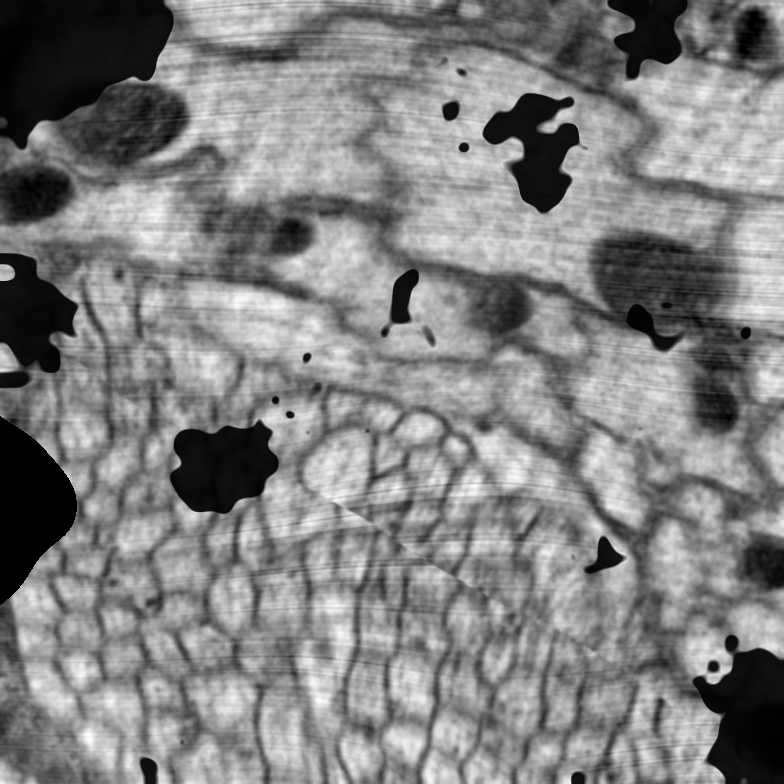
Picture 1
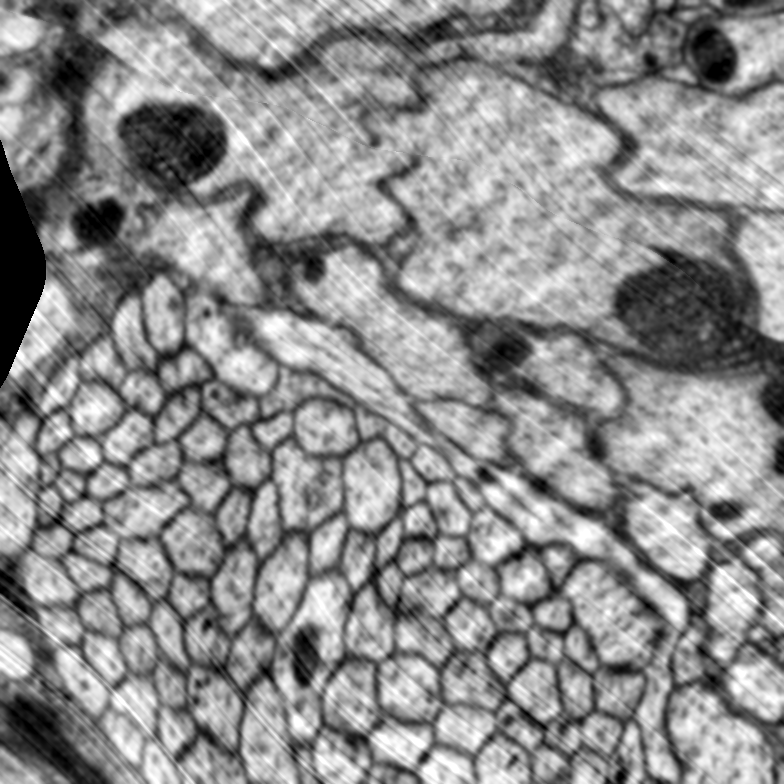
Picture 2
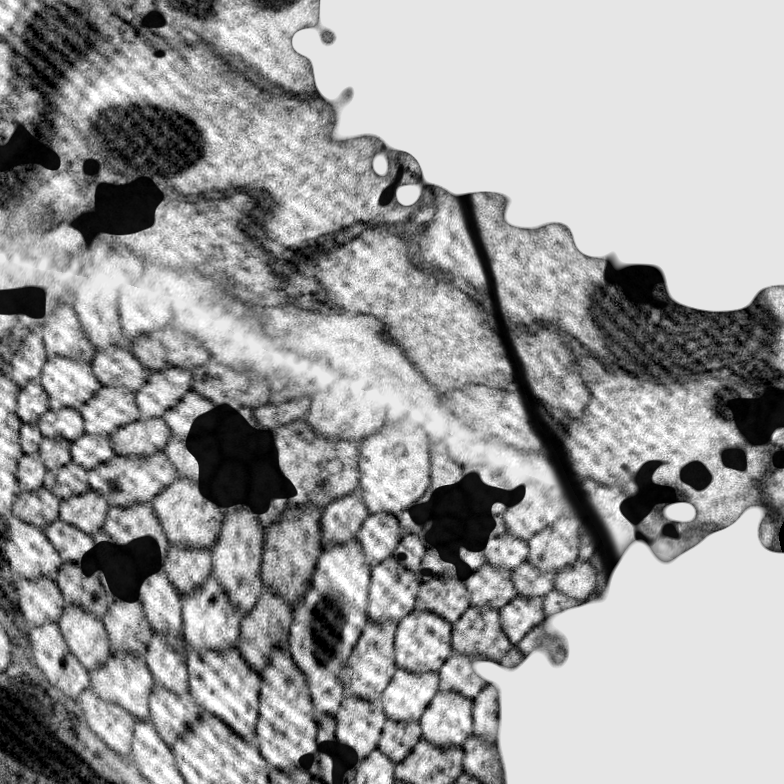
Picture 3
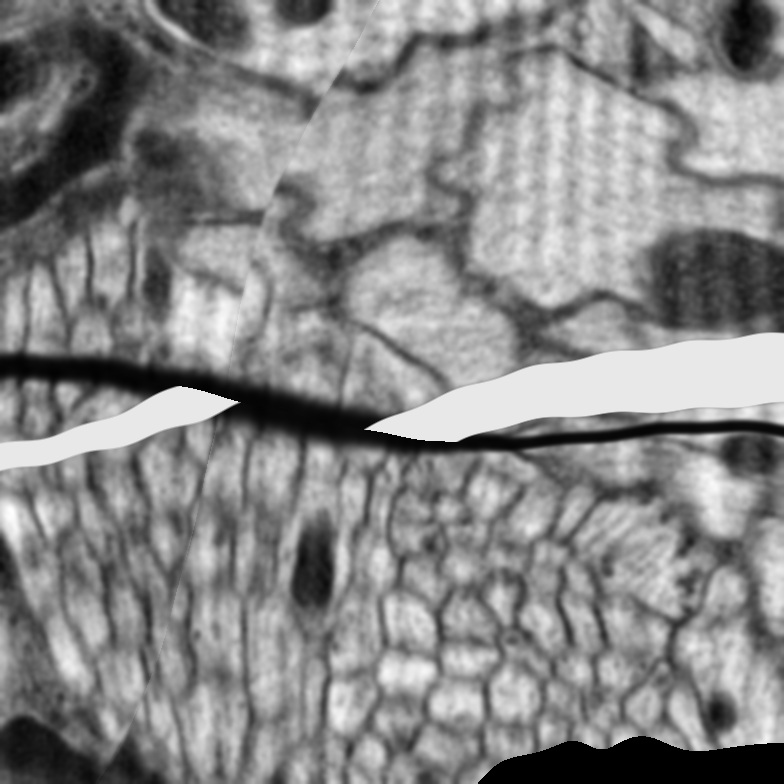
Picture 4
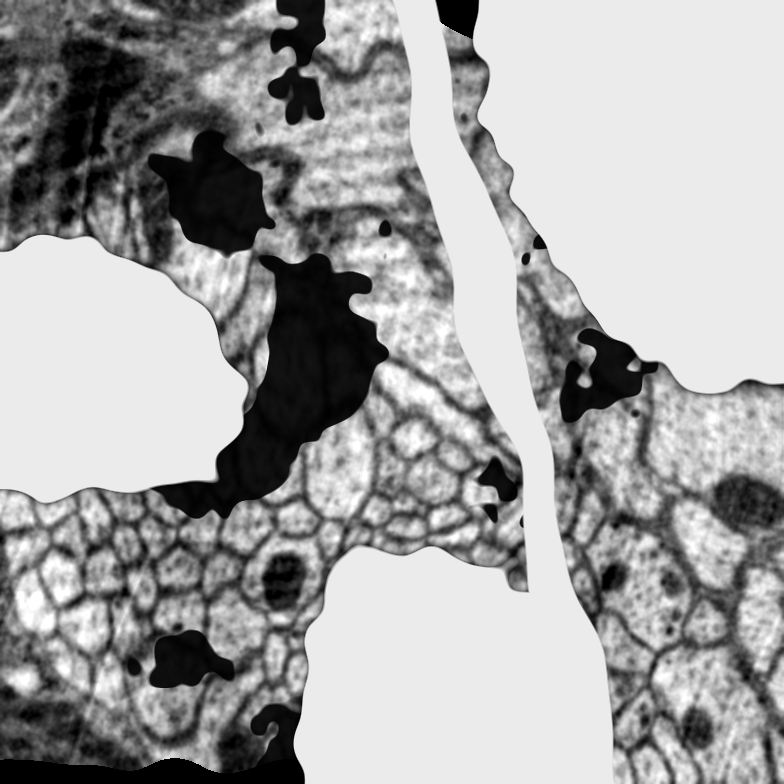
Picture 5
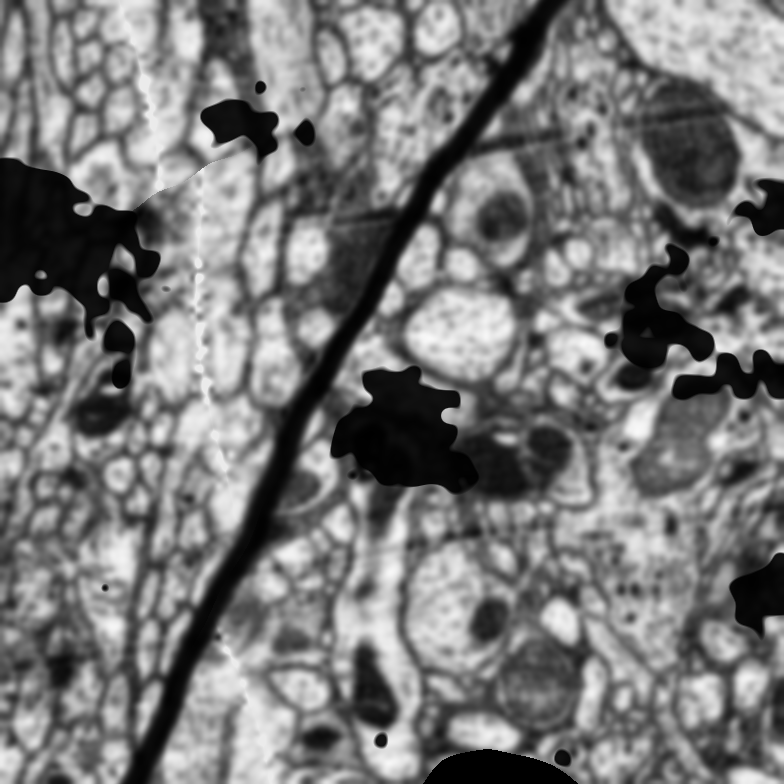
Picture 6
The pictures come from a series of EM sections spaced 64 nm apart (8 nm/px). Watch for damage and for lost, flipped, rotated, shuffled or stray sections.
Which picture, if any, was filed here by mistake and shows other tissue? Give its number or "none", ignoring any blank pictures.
6

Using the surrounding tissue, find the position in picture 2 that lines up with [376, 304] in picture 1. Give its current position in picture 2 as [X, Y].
[374, 336]

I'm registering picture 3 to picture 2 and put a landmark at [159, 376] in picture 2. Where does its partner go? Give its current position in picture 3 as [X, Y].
[140, 365]

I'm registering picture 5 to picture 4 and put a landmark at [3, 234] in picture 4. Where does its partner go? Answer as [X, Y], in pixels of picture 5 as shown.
[5, 230]

